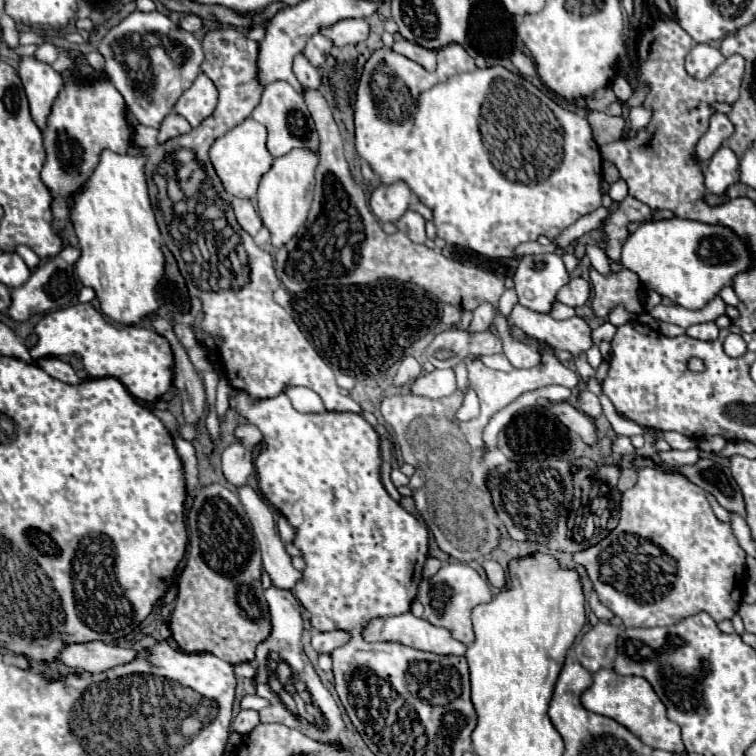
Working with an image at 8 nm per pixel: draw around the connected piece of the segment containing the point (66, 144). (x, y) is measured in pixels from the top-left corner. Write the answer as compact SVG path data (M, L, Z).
M107 79L85 81L83 85L65 85L57 95L47 127L43 131L47 161L41 171L41 179L55 195L53 227L57 233L61 233L65 225L69 225L69 195L73 195L73 191L77 191L77 187L85 183L85 175L93 171L93 163L97 163L97 151L101 151L101 147L109 147L111 151L127 153L131 127L123 111L125 101Z

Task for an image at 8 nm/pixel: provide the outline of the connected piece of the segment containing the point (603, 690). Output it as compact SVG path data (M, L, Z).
M601 669L593 675L593 685L581 695L581 705L587 711L611 717L619 725L635 733L645 745L653 749L663 749L669 753L685 753L681 741L681 729L677 723L667 719L667 709L655 695L653 687L643 677L623 677L611 669Z

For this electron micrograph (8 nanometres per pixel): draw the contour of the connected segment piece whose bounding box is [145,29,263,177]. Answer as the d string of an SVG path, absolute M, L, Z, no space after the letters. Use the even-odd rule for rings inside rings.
M215 29L215 31L205 33L203 53L205 53L205 61L201 65L201 71L215 83L215 87L219 91L219 103L217 103L215 111L199 127L195 127L191 133L181 135L177 139L171 139L149 153L149 161L145 165L147 177L153 177L157 161L161 161L163 155L173 153L177 149L193 149L197 159L203 161L203 165L207 165L207 169L209 169L211 163L209 163L207 151L213 145L213 141L217 137L225 135L227 131L231 131L243 119L247 119L261 99L263 85L259 81L259 71L257 71L257 57L259 57L259 43L257 41L247 39L243 33L239 33L235 29Z

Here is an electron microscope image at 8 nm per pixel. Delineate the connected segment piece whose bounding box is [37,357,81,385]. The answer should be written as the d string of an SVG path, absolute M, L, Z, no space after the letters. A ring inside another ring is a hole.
M45 357L45 359L39 359L37 365L49 373L53 379L59 379L63 383L69 383L69 385L77 385L81 379L75 375L73 367L69 363L63 363L59 359L53 359L53 357Z

